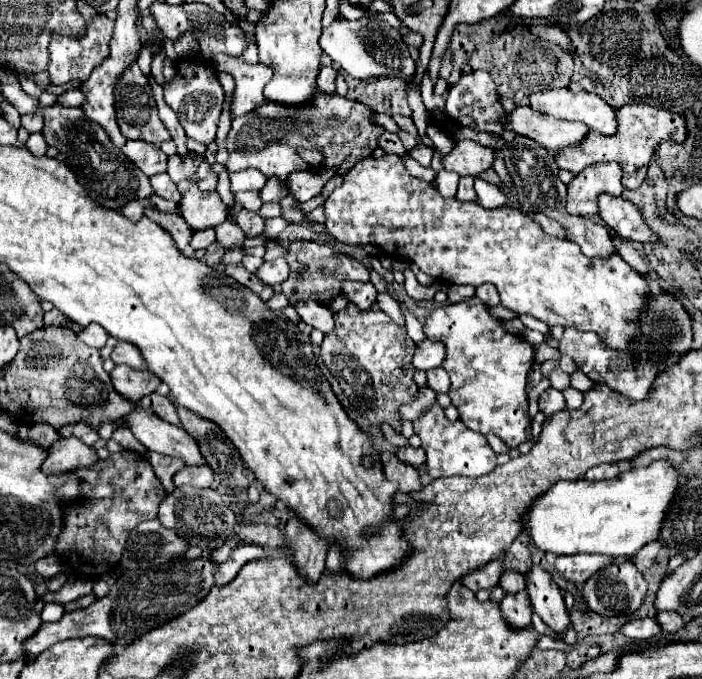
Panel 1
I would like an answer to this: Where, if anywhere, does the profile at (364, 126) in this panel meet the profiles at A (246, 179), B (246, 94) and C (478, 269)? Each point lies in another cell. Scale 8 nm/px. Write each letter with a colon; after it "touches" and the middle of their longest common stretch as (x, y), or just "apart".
A: touches (252, 168)
B: touches (250, 111)
C: touches (356, 162)

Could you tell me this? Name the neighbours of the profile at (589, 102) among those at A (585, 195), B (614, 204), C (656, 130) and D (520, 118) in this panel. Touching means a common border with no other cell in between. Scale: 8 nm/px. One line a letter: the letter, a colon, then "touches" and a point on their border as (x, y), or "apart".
A: apart
B: apart
C: touches (607, 134)
D: touches (559, 118)

